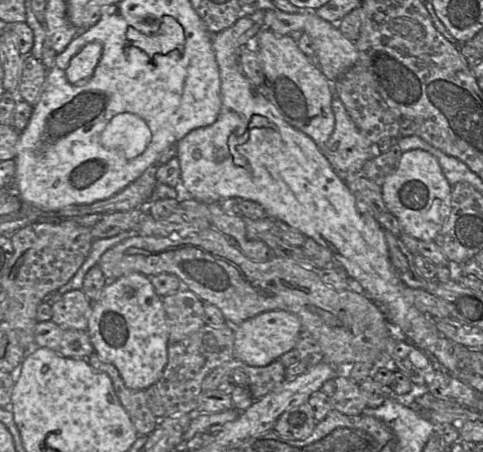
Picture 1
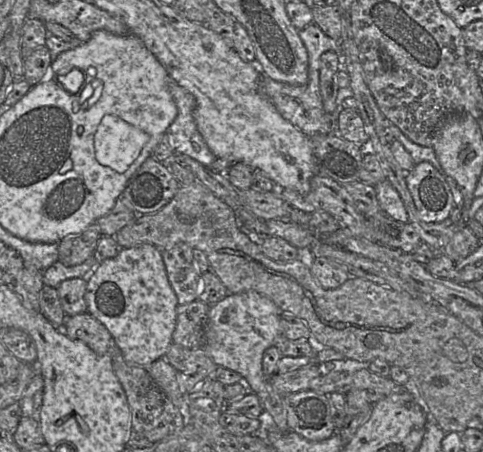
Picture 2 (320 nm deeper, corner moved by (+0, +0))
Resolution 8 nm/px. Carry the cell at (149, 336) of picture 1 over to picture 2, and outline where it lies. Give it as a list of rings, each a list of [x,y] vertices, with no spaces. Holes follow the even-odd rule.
[[[152,244],[121,248],[115,257],[98,263],[86,280],[87,312],[106,327],[129,365],[148,368],[154,361],[165,358],[173,341],[179,303],[168,280],[159,248]]]

